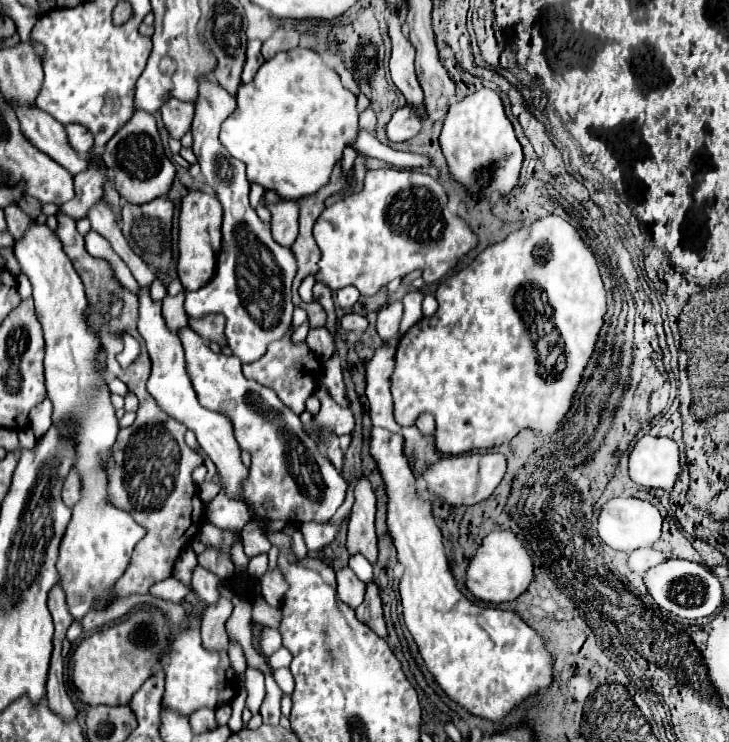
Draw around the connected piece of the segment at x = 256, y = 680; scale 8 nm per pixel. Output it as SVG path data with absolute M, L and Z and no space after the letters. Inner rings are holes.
M246 668L246 678L244 678L244 684L246 684L246 692L248 692L248 698L246 698L246 706L252 710L252 714L256 714L260 710L260 704L266 696L266 690L264 690L264 672L260 672L258 668Z

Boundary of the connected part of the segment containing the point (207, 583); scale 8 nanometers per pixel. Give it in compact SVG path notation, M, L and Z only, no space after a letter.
M200 564L194 568L192 584L194 584L196 594L198 594L206 604L214 604L214 602L220 598L220 592L218 592L220 578L218 578L216 574L210 574L210 570L206 570L206 568L200 566Z

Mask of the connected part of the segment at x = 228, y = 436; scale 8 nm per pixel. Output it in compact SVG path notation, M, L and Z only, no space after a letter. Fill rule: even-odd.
M142 288L138 298L140 298L138 332L142 334L142 338L146 342L146 348L148 348L148 354L152 358L152 374L150 374L150 380L148 380L148 392L154 396L154 400L158 402L158 406L166 414L170 414L178 422L186 424L198 436L198 442L200 442L202 450L216 464L216 470L220 474L220 484L226 486L226 492L230 494L230 498L240 500L240 494L238 494L240 492L240 482L248 476L248 470L240 460L240 448L234 440L230 420L224 414L212 412L212 410L204 408L198 402L198 394L194 394L190 374L186 374L186 358L182 354L182 344L180 344L178 336L170 334L170 330L166 328L162 312L160 312L160 304L150 300L148 288Z

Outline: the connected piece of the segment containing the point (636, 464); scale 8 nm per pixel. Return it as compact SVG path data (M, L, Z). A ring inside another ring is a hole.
M642 436L630 452L630 478L646 488L672 490L682 474L684 462L678 444L670 438Z

